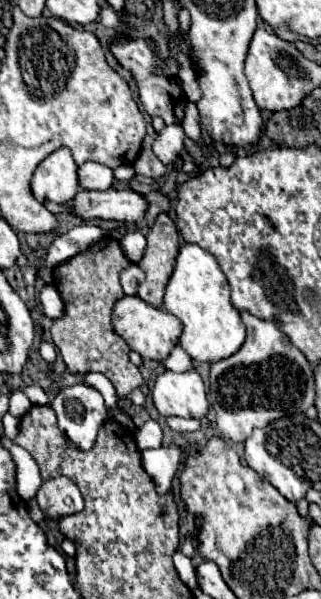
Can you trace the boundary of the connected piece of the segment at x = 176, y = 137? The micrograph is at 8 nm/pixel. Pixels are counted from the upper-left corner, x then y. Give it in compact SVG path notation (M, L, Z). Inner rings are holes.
M175 124L165 126L152 145L154 154L163 164L171 164L184 147L185 137L181 126Z

